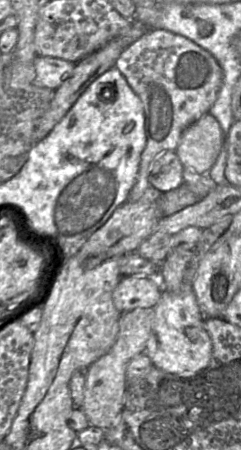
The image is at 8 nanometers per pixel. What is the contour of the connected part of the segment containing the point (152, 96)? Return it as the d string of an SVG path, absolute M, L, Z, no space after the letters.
M149 28L137 40L124 49L115 65L126 78L144 106L146 145L141 154L135 183L129 193L129 201L141 199L151 188L148 176L153 161L165 151L175 151L184 130L215 103L223 83L223 71L214 56L190 39L165 29Z

